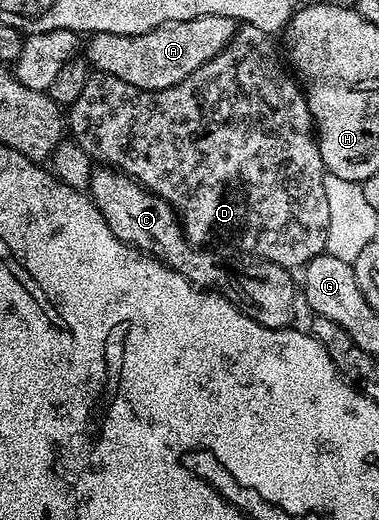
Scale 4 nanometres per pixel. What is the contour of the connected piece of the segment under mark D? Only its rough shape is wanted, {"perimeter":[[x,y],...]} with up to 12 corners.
{"perimeter":[[249,23],[186,81],[89,74],[71,142],[188,242],[325,254],[307,94]]}

